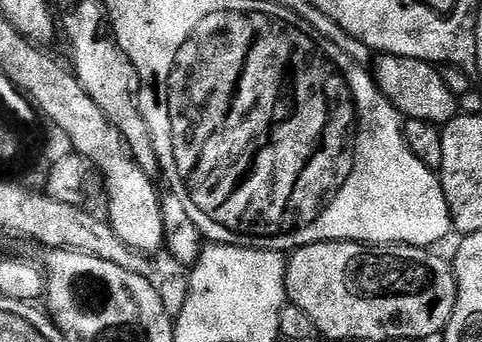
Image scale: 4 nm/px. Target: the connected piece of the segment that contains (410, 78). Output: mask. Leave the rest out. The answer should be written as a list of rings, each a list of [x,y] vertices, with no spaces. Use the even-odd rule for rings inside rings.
[[[381,55],[374,64],[374,79],[385,98],[407,119],[443,126],[458,114],[458,98],[446,90],[440,68],[427,64],[425,60]]]

